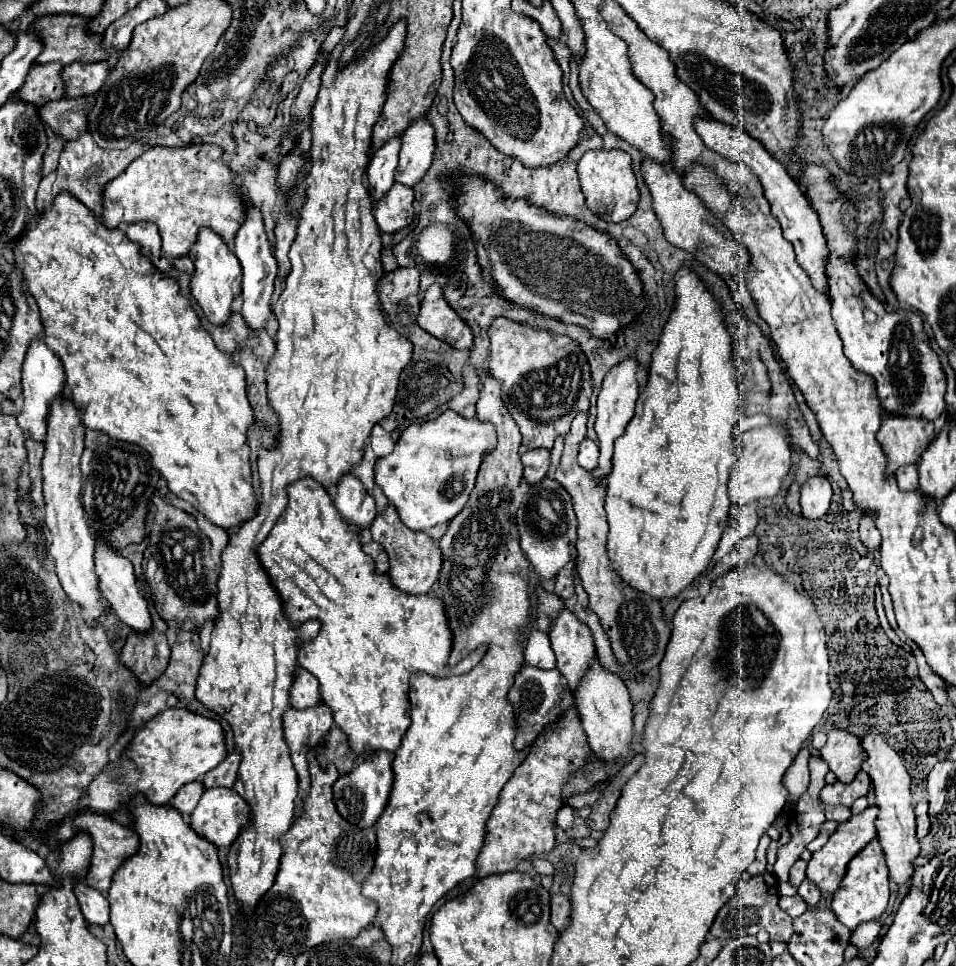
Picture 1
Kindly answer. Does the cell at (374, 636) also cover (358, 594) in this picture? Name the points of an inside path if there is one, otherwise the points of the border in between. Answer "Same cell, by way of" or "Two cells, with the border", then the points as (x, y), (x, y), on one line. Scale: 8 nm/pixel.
Same cell, by way of (369, 614)

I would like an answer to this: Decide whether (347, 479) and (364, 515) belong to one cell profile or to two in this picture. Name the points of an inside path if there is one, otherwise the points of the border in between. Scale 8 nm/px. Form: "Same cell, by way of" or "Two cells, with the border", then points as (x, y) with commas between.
Same cell, by way of (347, 505), (361, 517)

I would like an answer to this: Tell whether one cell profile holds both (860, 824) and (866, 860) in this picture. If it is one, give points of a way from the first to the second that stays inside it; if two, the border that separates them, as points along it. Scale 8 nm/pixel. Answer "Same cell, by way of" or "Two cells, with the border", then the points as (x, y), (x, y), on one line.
Two cells, with the border (838, 888), (842, 878), (844, 878), (844, 874), (846, 874), (848, 862), (851, 862), (852, 858), (856, 857), (856, 854), (859, 854), (877, 837)

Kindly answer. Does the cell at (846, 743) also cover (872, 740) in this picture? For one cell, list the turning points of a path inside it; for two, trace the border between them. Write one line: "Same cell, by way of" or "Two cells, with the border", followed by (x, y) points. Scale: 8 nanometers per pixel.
Two cells, with the border (860, 738), (860, 746), (865, 754), (865, 760), (861, 763), (861, 769)

